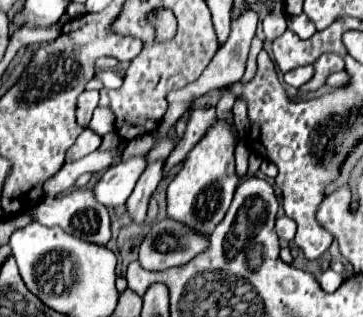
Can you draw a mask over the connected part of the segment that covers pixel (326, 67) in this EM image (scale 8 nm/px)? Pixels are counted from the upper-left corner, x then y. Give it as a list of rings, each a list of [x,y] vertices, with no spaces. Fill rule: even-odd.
[[[324,53],[313,66],[315,66],[315,76],[313,76],[305,86],[299,88],[303,94],[321,88],[321,86],[325,84],[325,78],[327,78],[329,74],[344,70],[345,62],[338,54]]]

